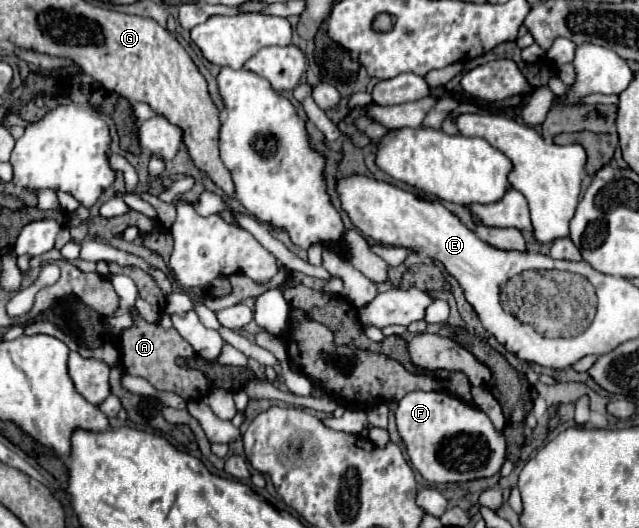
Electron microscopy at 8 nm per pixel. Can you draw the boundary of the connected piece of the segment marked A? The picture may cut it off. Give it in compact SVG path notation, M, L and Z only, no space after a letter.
M136 309L132 313L132 325L122 331L122 349L124 349L124 369L128 375L138 375L150 381L154 387L164 387L166 391L172 391L180 395L184 401L204 397L208 393L206 377L196 369L182 369L176 367L178 357L194 355L192 345L182 339L182 335L176 329L164 329L160 323L148 323L140 317Z

